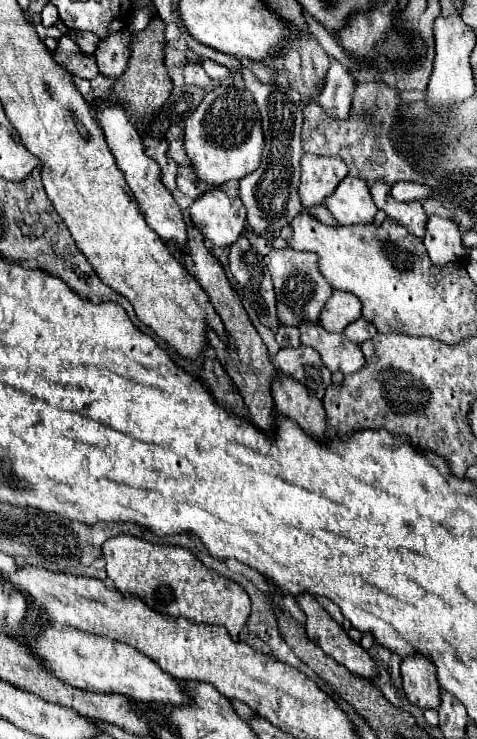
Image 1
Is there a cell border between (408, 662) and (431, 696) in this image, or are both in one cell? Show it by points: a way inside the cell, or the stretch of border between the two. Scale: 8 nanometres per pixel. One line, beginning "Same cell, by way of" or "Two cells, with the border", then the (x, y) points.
Same cell, by way of (420, 683)

